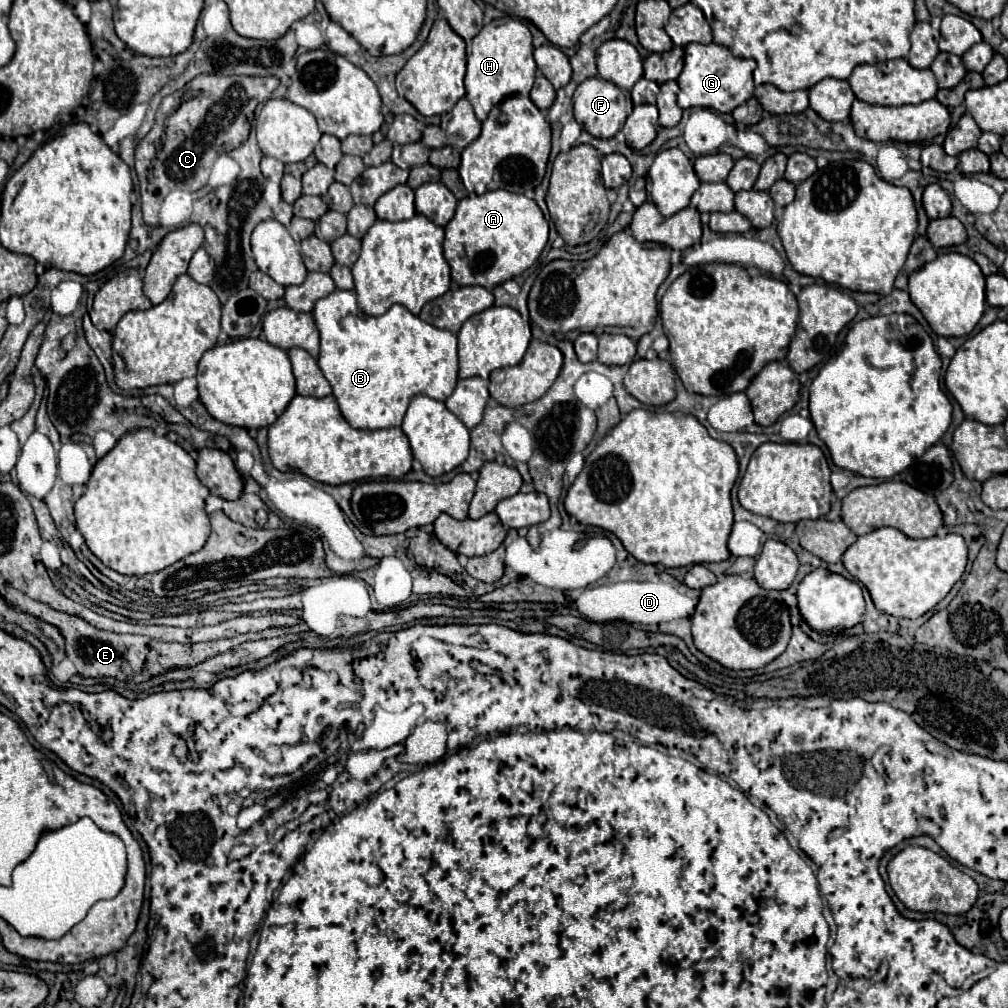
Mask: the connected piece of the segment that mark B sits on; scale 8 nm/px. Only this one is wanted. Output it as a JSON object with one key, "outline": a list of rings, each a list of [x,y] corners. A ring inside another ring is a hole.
{"outline":[[[334,290],[332,294],[316,302],[312,316],[320,330],[318,366],[330,382],[338,406],[352,428],[380,430],[400,426],[408,402],[416,394],[428,394],[430,398],[442,402],[454,392],[454,386],[458,382],[456,336],[448,330],[440,330],[436,326],[430,326],[428,322],[422,322],[404,306],[392,306],[382,316],[366,316],[356,304],[354,290]]]}

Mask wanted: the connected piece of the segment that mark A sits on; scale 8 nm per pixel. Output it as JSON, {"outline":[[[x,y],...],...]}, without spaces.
{"outline":[[[492,190],[482,196],[468,194],[458,202],[454,218],[446,224],[444,258],[458,286],[478,284],[492,290],[528,270],[538,260],[548,239],[549,222],[538,204],[524,194],[508,190]]]}

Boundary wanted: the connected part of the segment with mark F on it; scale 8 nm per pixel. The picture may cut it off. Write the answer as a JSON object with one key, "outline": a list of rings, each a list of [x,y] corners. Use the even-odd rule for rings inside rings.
{"outline":[[[594,76],[574,92],[574,118],[594,138],[612,138],[632,110],[626,101],[618,86]]]}

